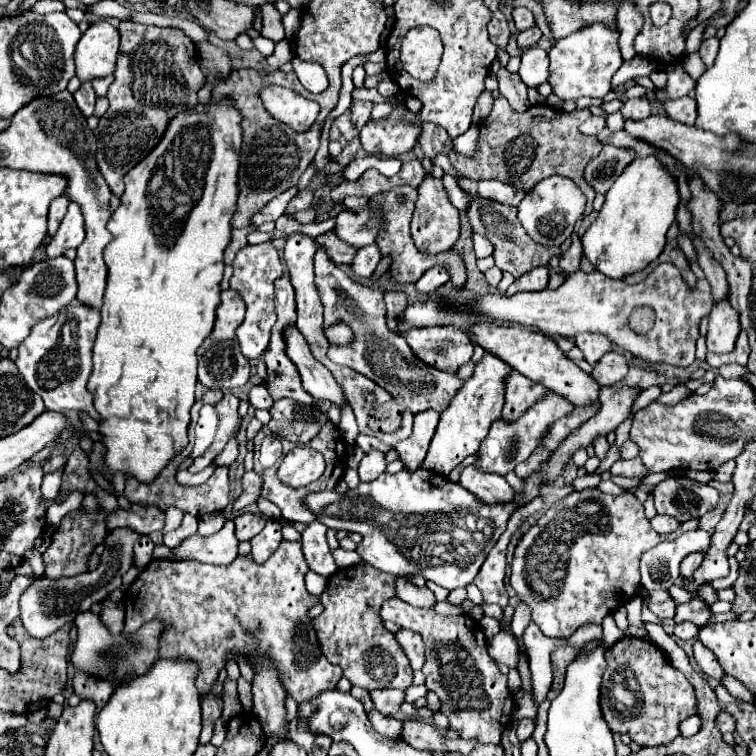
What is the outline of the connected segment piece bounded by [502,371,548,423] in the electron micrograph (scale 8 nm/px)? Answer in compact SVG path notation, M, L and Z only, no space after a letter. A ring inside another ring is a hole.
M510 371L504 383L506 403L502 419L508 423L514 423L520 415L524 415L524 411L528 411L528 407L532 407L532 403L538 403L538 399L542 399L542 395L548 393L548 389L544 389L540 383L532 383L518 371Z

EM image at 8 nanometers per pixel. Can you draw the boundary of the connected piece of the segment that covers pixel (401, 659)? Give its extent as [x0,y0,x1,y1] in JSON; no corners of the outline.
[312,561,412,689]

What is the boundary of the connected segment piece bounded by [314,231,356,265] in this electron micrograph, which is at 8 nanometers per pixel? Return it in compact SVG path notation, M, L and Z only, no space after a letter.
M328 231L328 233L324 233L324 235L318 235L318 237L314 239L314 243L320 245L320 247L324 247L324 249L328 251L328 257L330 257L336 265L352 263L354 255L356 255L356 249L350 247L350 245L346 245L344 241L340 241L334 231Z

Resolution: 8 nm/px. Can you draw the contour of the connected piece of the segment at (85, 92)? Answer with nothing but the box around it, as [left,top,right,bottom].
[74,83,96,117]

